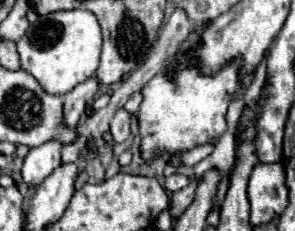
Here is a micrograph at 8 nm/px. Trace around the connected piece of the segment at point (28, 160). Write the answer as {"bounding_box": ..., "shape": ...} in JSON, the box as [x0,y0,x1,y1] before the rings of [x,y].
{"bounding_box":[23,142,61,188],"shape":[[[47,142],[37,148],[31,148],[23,160],[23,182],[29,188],[37,188],[55,168],[61,166],[61,144]]]}

